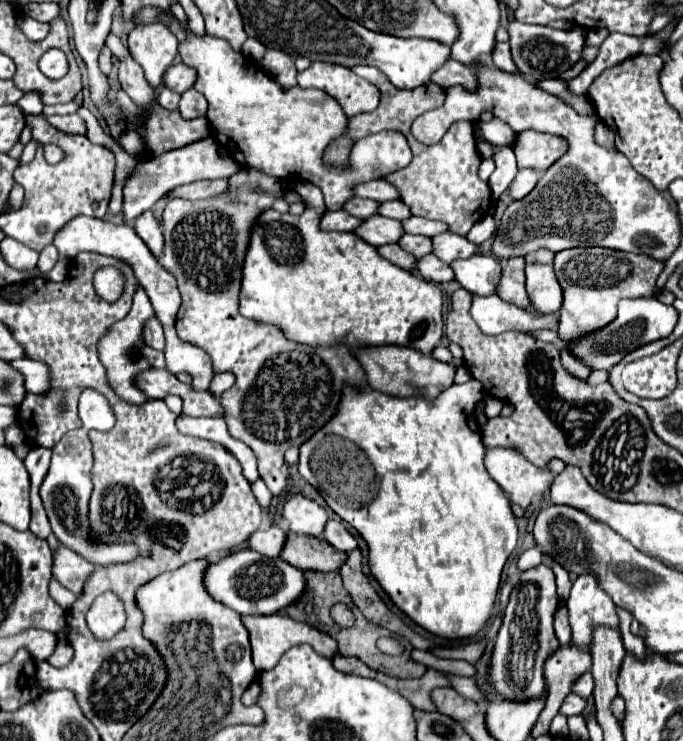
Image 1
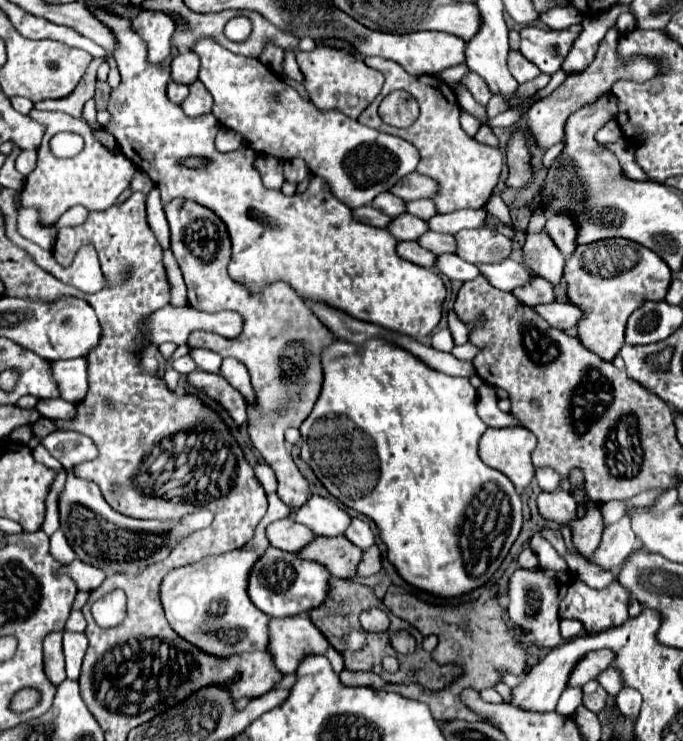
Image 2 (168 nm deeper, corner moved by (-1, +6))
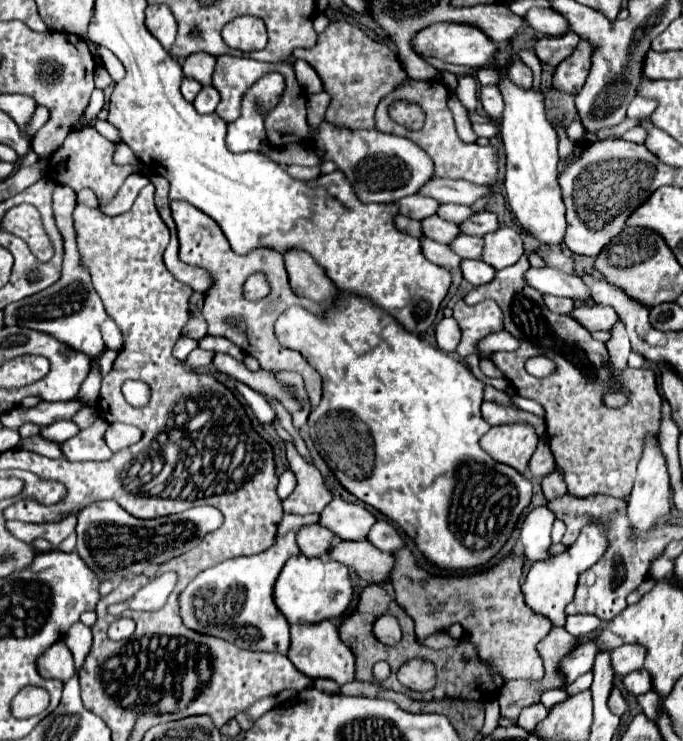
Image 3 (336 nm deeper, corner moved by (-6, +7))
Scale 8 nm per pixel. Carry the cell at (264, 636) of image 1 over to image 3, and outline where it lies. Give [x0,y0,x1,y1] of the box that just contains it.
[288,620,356,686]

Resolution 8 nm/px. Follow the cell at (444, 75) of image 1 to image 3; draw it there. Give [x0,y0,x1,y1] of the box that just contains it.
[480,86,504,124]

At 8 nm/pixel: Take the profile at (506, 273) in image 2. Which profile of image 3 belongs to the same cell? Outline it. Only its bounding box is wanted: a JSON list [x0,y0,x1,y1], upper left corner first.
[526,268,592,302]

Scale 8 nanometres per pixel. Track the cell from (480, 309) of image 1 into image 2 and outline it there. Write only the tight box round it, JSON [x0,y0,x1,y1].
[533,301,581,329]

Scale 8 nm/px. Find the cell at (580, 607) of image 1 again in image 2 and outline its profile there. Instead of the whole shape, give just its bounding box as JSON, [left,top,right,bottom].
[585,517,639,571]

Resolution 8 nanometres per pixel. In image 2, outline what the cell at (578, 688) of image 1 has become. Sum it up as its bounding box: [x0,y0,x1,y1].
[595,667,623,695]

